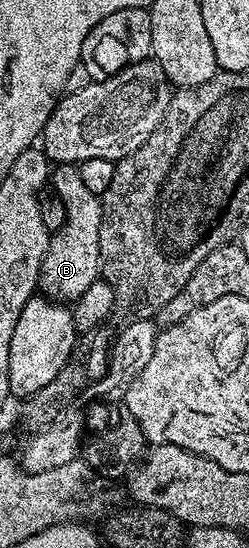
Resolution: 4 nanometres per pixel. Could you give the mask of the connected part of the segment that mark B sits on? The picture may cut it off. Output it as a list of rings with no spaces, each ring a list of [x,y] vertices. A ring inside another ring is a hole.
[[[57,164],[52,167],[51,190],[63,204],[65,222],[50,237],[49,246],[45,250],[41,261],[39,290],[50,300],[75,300],[99,278],[101,200],[98,195],[83,188],[83,180],[73,164]]]

